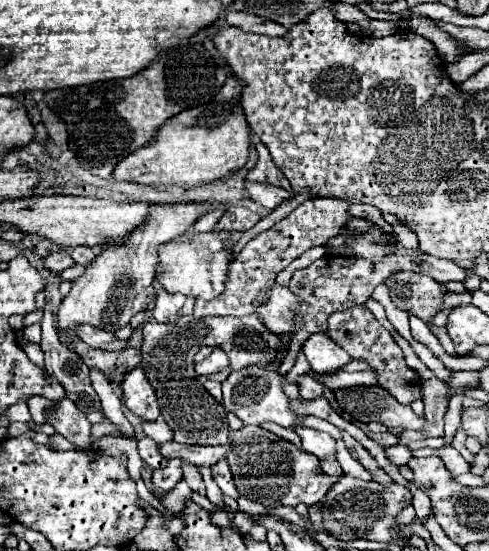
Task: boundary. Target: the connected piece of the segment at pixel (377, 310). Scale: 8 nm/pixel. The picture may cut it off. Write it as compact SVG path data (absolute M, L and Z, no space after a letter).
M369 300L365 306L371 310L371 314L373 314L373 316L375 316L375 318L377 318L377 320L379 320L379 322L389 330L389 332L393 332L393 326L391 326L391 324L389 324L389 320L385 318L385 310L383 310L383 306L381 306L379 302Z

